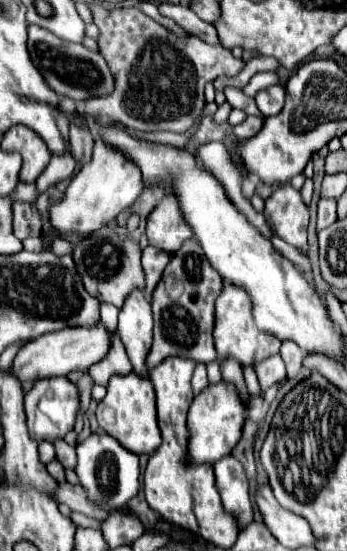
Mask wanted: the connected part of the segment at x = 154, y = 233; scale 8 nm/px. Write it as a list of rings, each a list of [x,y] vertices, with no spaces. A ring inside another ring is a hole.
[[[172,191],[150,213],[146,235],[148,235],[150,245],[156,245],[170,253],[178,251],[182,247],[182,243],[188,237],[192,237],[192,229],[184,221],[180,203]]]

